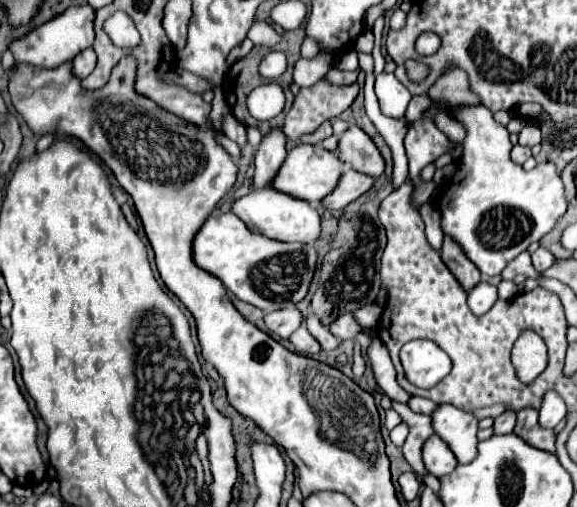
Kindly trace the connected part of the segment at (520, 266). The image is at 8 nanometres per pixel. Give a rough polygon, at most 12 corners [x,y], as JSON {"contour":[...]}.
{"contour":[[529,251],[521,253],[503,269],[501,277],[513,281],[515,275],[539,277]]}

